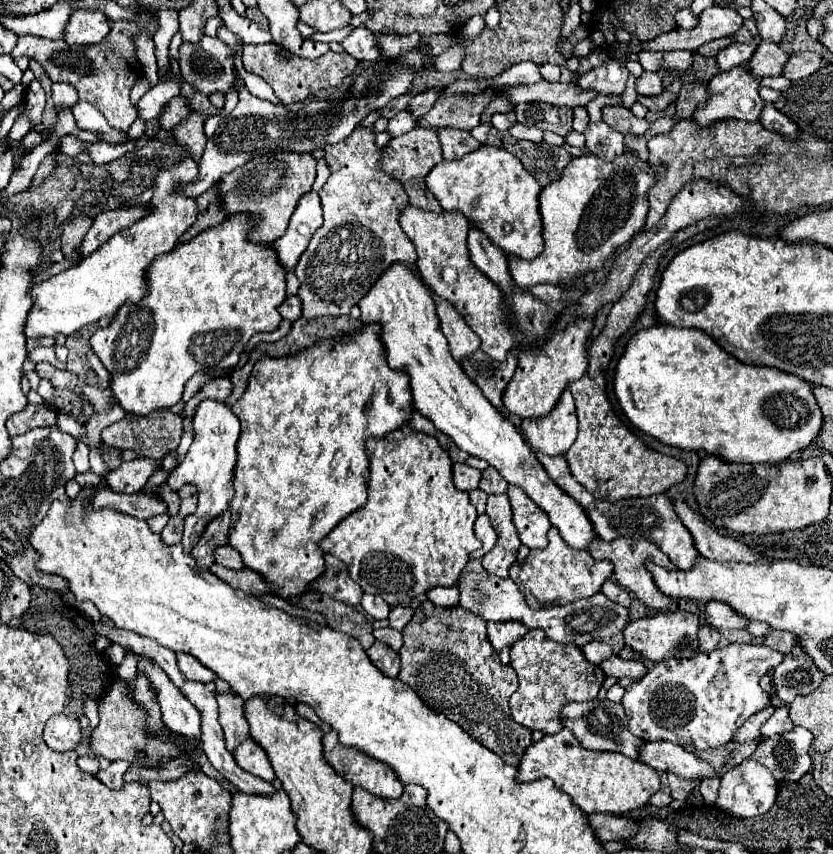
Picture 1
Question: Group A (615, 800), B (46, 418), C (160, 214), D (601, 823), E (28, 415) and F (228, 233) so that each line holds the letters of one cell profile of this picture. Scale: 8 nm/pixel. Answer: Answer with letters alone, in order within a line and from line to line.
A
B E
C
D
F

